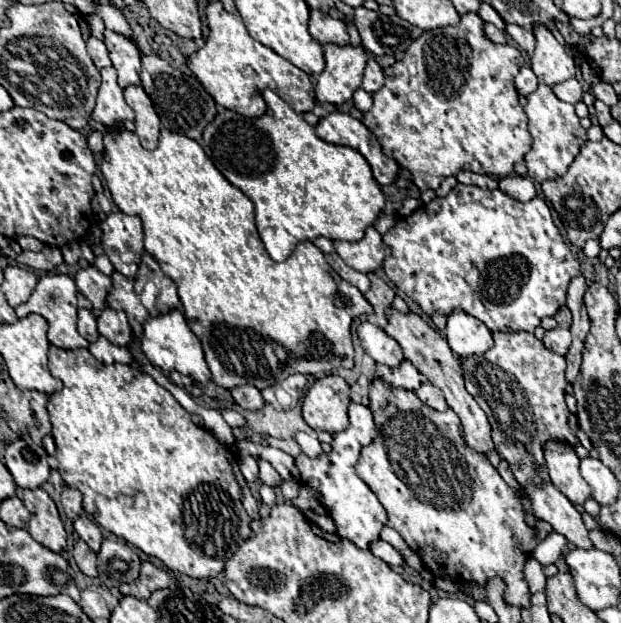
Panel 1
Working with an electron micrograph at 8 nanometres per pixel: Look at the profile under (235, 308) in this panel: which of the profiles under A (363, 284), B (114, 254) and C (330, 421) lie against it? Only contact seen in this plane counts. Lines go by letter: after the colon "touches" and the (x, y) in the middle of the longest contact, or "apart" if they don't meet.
A: touches (341, 276)
B: touches (141, 224)
C: touches (323, 375)

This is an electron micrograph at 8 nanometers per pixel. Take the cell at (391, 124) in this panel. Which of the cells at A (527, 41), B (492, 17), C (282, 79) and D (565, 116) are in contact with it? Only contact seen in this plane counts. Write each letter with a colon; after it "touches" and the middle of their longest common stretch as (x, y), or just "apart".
A: touches (519, 49)
B: touches (481, 17)
C: apart
D: touches (528, 131)

